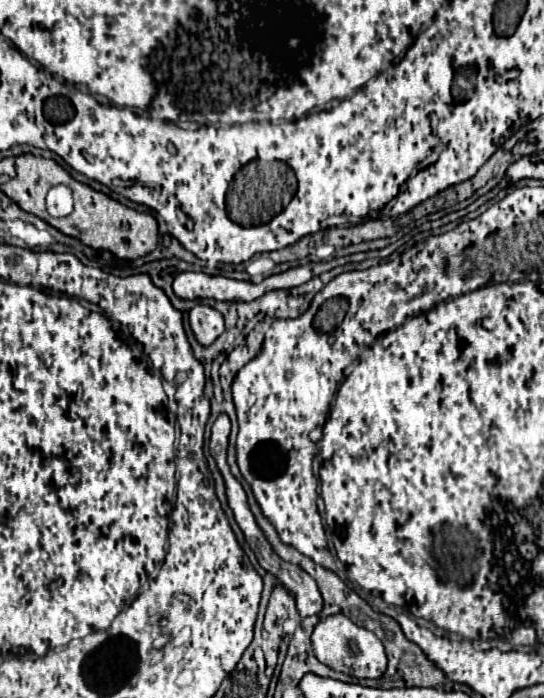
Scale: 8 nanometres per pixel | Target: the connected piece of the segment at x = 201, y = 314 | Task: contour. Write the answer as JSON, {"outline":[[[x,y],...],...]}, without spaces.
{"outline":[[[196,304],[190,310],[190,326],[196,340],[202,346],[210,346],[224,332],[224,318],[218,310],[204,304]]]}

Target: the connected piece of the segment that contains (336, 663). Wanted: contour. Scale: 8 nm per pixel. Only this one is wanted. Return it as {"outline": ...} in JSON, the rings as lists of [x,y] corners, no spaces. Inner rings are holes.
{"outline":[[[334,614],[334,616],[326,616],[324,620],[320,620],[316,624],[310,640],[312,640],[312,652],[322,664],[326,664],[334,670],[340,670],[348,676],[354,676],[354,678],[380,678],[386,670],[384,646],[376,638],[376,634],[366,630],[366,628],[356,626],[344,614]]]}

